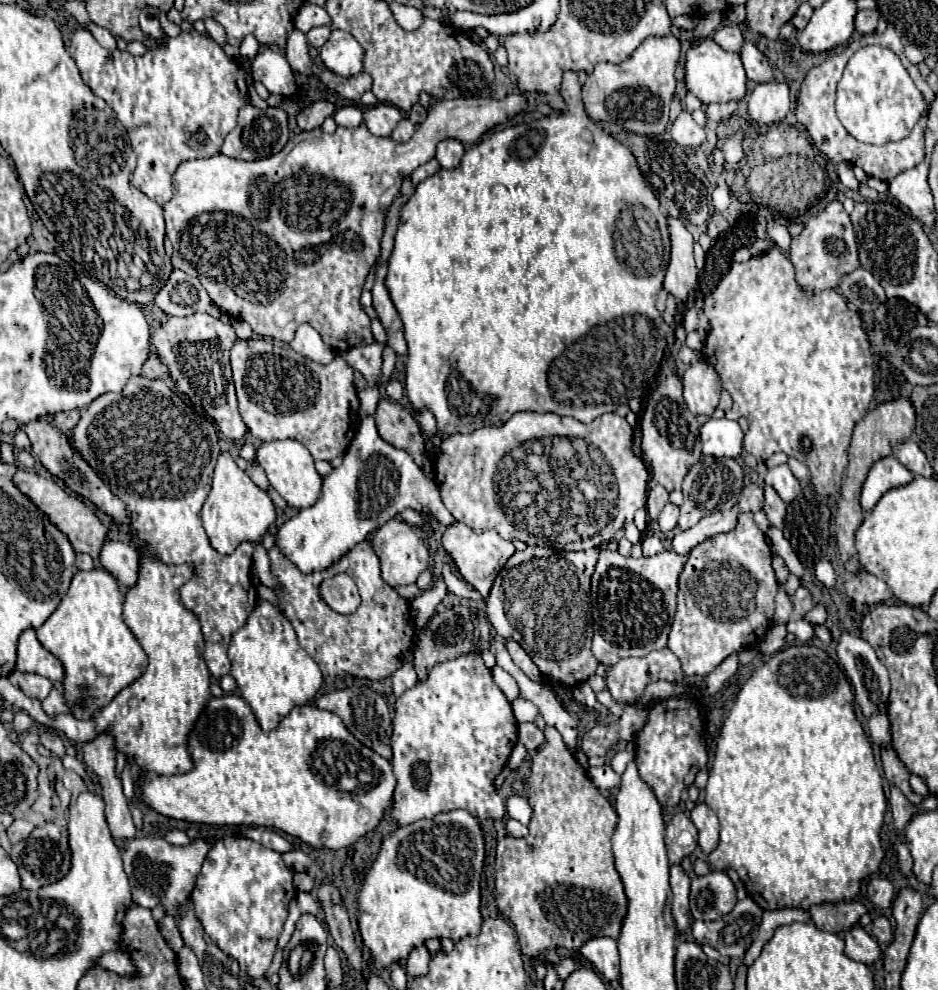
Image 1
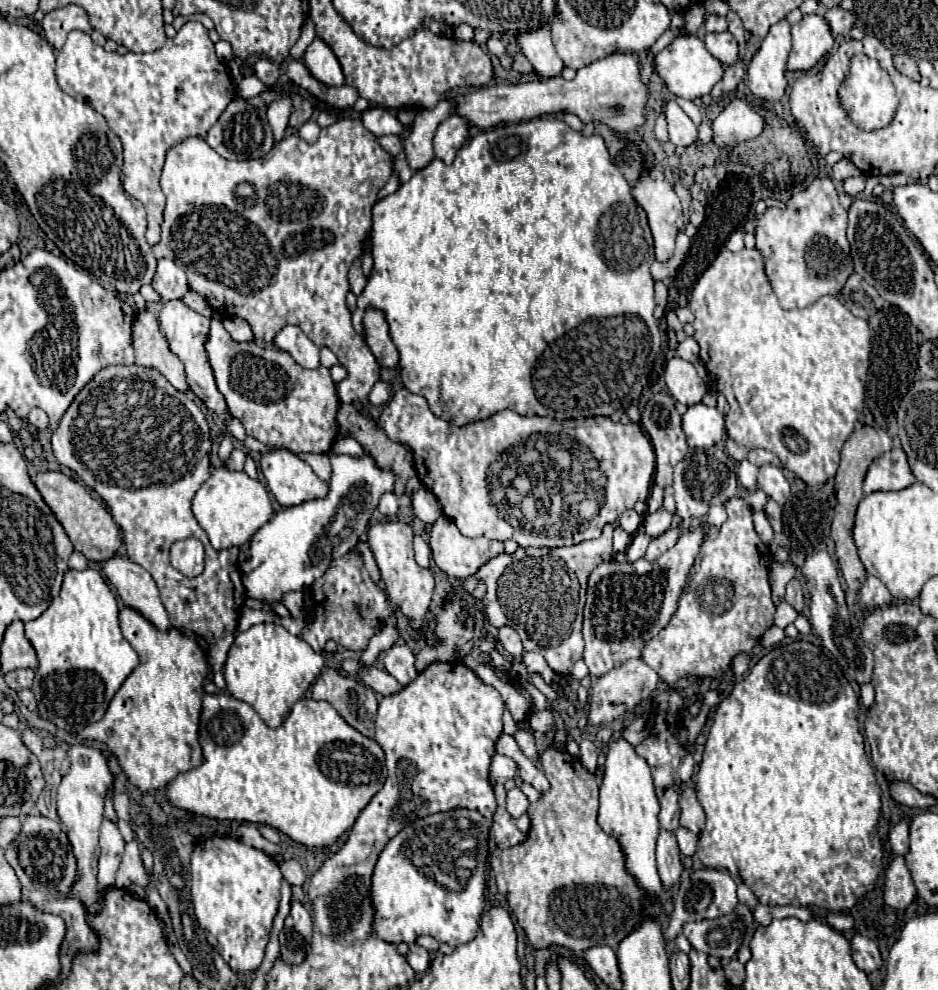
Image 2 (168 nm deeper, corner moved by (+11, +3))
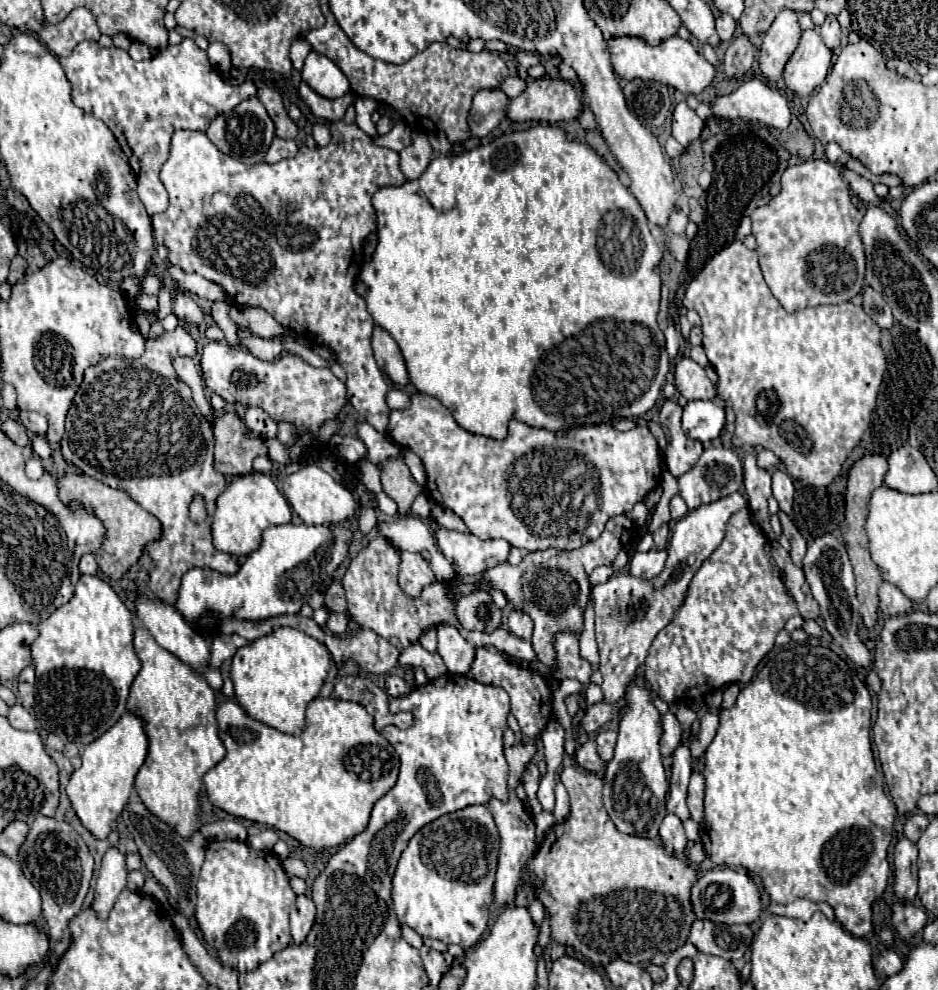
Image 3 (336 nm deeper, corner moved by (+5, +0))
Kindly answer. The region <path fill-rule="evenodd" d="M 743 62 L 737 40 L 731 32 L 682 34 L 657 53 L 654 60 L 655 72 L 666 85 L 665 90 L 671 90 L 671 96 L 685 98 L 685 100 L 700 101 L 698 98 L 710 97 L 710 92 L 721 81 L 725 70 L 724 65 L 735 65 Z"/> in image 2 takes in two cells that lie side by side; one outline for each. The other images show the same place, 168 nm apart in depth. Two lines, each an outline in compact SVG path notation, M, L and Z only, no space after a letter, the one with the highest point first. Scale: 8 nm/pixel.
M731 32L725 33L706 33L702 34L705 46L710 54L713 54L717 60L720 60L726 66L735 65L743 62L737 40L734 39Z
M682 34L657 53L654 60L655 72L666 85L665 90L671 90L671 96L685 98L685 100L700 101L698 98L710 97L710 92L721 81L725 70L724 64L709 53L701 34Z

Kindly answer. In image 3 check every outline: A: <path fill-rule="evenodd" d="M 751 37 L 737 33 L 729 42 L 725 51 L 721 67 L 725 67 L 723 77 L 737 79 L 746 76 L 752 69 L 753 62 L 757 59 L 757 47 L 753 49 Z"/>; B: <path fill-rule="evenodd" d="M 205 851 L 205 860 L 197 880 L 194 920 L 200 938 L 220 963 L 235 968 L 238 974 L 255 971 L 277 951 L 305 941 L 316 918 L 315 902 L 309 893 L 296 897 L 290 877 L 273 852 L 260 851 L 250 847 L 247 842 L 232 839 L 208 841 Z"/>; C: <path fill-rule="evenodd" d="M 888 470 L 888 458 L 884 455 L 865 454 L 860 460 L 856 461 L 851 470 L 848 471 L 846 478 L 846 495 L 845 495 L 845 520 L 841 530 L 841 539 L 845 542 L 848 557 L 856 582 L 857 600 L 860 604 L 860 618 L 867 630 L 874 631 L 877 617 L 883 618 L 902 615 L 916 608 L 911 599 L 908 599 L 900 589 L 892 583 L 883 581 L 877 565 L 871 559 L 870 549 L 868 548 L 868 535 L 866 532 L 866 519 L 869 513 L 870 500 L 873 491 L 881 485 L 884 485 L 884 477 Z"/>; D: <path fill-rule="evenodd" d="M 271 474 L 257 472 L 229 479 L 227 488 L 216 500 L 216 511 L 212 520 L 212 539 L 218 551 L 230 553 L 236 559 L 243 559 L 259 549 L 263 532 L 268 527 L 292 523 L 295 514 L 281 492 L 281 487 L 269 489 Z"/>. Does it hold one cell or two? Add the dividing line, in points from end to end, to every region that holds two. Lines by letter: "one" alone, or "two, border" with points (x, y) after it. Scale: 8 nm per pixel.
A: one
B: two, border (296, 897), (289, 911), (289, 934), (292, 938), (292, 943)
C: two, border (884, 582), (877, 591), (879, 615)
D: one

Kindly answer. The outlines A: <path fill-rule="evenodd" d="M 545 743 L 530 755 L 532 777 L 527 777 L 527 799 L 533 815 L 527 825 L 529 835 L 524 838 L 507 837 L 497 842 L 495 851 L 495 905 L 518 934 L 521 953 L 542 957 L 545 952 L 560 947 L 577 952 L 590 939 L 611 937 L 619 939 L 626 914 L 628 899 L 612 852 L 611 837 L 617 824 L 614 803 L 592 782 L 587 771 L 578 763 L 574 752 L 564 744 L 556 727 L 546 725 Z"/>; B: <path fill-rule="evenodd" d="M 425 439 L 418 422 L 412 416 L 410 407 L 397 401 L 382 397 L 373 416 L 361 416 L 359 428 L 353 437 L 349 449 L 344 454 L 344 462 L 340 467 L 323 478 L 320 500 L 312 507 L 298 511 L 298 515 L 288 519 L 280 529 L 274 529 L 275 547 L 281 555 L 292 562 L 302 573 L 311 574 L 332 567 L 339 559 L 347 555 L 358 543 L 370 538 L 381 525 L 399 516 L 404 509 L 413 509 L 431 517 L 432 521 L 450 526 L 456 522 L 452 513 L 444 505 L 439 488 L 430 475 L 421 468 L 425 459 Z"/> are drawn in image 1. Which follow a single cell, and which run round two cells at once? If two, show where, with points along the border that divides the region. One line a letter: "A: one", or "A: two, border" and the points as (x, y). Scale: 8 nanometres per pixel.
A: one
B: two, border (373, 415), (376, 432), (379, 436), (391, 446), (401, 449), (420, 468)

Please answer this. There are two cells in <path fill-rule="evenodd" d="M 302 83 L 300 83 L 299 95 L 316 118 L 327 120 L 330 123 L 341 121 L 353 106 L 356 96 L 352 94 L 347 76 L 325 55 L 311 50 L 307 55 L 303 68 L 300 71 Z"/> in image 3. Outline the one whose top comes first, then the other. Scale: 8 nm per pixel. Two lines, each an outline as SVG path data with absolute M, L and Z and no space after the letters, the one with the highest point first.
M311 50L300 71L302 81L327 99L352 94L347 76L325 55Z
M305 82L300 83L298 94L316 118L330 123L341 121L357 98L354 94L347 94L337 99L327 99L315 93Z

